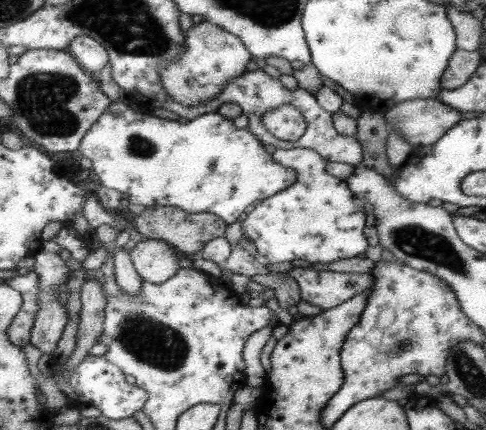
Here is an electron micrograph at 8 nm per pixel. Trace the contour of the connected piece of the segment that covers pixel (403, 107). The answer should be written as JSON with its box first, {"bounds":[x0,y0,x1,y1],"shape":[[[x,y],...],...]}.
{"bounds":[382,98,462,145],"shape":[[[416,98],[400,102],[382,113],[387,127],[408,145],[432,145],[448,128],[462,120],[462,112],[444,105],[437,98]]]}

